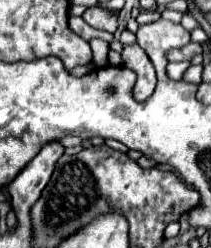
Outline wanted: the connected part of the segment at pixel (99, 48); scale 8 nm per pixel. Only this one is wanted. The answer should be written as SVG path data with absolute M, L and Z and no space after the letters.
M94 38L94 40L88 40L88 44L90 44L92 54L94 54L94 66L104 66L104 60L108 54L108 42Z

